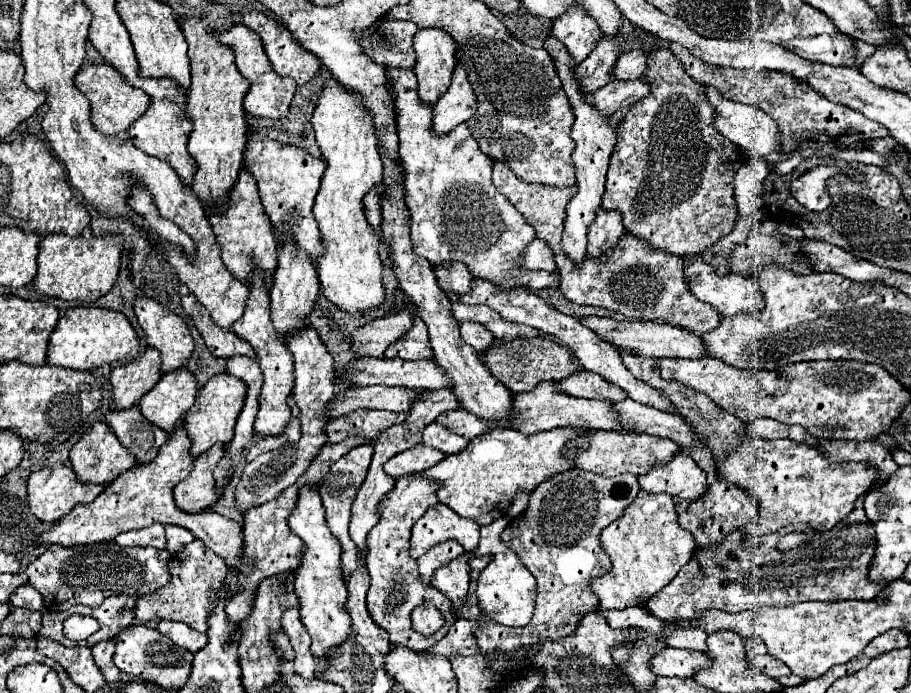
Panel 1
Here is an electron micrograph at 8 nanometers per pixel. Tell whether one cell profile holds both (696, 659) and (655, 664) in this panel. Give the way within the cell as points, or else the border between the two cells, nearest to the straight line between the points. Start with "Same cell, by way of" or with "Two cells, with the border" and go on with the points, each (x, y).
Same cell, by way of (682, 669)

